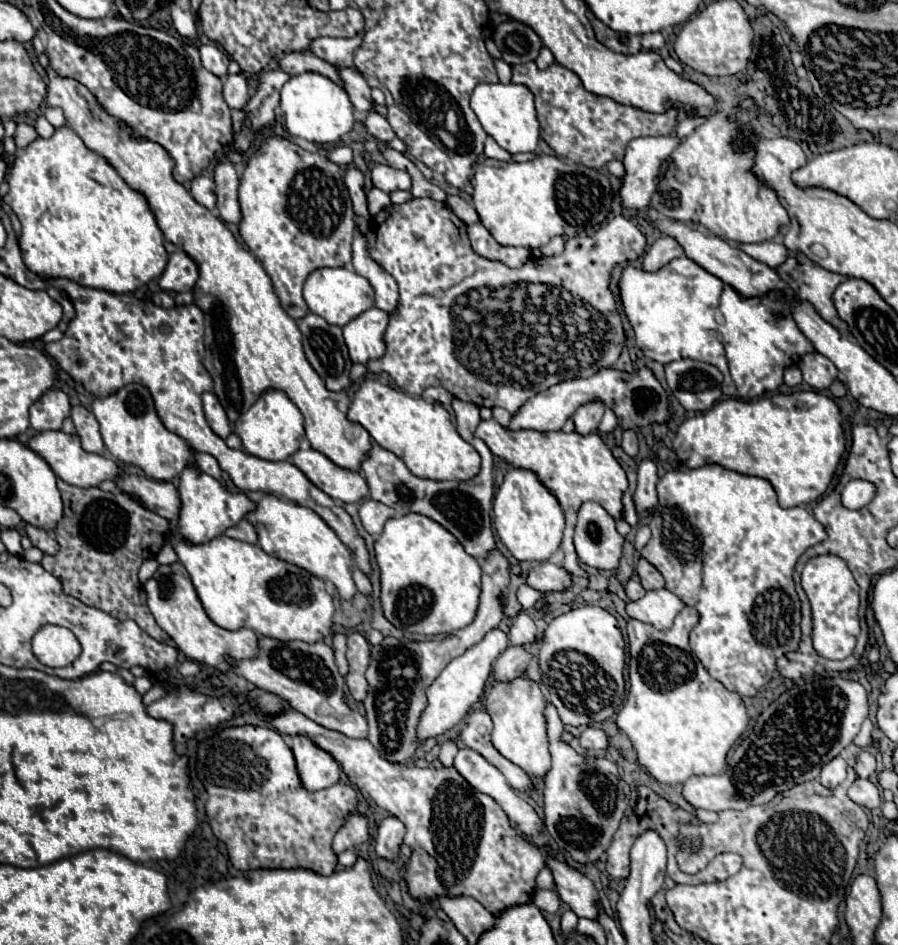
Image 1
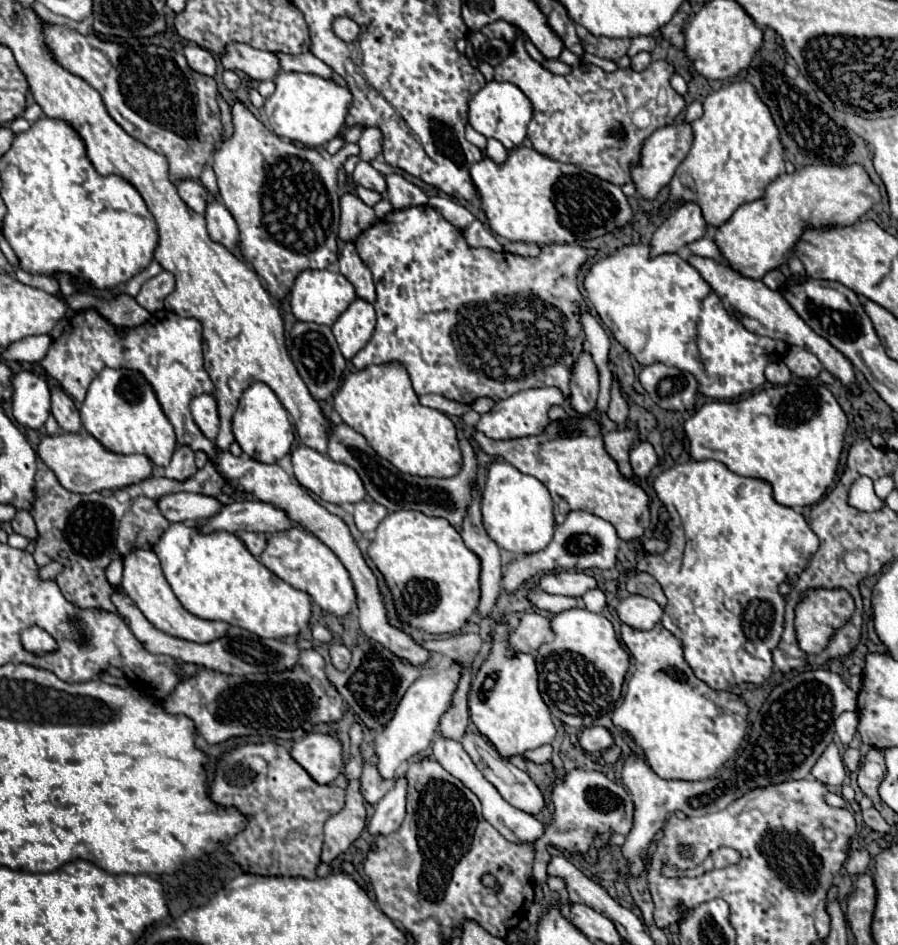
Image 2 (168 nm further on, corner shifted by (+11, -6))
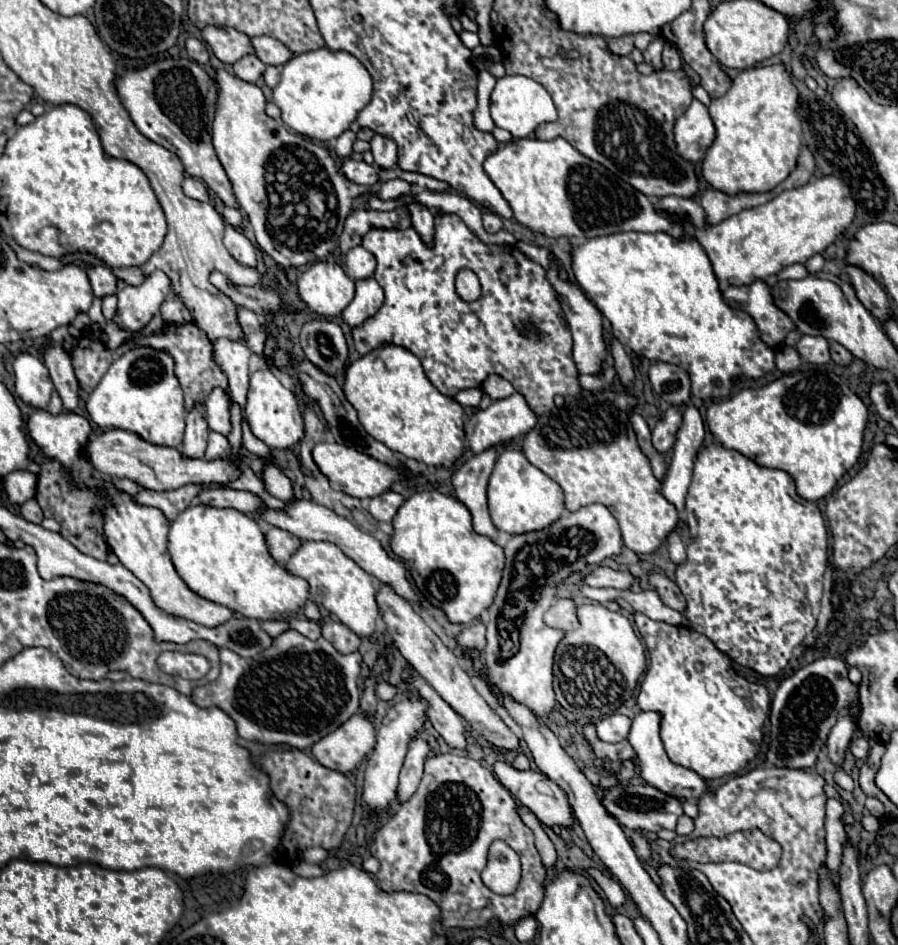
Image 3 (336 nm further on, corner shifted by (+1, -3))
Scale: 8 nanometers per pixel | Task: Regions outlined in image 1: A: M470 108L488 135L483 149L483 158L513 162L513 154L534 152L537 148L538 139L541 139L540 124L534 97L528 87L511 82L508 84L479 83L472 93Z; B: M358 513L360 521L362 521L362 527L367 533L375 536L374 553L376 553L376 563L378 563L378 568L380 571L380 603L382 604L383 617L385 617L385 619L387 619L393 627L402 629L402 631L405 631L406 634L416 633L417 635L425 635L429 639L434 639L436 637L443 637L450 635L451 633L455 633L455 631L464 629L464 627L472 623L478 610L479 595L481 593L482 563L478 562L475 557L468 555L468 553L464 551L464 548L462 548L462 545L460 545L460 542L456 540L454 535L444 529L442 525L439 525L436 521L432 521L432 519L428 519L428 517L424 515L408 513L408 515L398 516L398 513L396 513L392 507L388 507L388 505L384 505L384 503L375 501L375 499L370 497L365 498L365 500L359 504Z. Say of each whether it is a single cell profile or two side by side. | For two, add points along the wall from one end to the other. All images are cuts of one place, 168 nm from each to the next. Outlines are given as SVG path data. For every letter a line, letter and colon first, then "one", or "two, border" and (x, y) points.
A: two, border (488, 136), (491, 136), (512, 154)
B: two, border (397, 516), (392, 516), (383, 525), (376, 537)

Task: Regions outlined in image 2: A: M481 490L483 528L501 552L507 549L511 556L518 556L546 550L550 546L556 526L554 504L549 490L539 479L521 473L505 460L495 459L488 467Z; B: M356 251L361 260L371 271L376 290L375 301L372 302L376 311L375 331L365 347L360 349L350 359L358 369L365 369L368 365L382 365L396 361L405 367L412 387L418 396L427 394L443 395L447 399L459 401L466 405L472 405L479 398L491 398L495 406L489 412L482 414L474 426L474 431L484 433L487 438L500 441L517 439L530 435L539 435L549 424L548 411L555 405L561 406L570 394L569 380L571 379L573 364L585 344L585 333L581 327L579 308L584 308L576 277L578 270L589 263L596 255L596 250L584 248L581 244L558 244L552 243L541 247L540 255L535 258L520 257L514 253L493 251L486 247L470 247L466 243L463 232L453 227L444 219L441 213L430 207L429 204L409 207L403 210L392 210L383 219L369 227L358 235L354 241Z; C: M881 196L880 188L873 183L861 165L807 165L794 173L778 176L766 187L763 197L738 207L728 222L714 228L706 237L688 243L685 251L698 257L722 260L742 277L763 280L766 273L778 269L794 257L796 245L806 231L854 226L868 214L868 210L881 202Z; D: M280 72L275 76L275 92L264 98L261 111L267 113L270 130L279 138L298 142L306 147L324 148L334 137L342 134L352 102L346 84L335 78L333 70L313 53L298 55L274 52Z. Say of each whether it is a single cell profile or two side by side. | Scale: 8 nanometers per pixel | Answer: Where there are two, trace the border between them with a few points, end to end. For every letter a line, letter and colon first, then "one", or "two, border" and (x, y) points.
A: one
B: two, border (565, 398), (554, 386), (543, 386), (518, 390), (506, 398), (495, 401)
C: two, border (711, 234), (712, 241), (719, 249), (721, 259)
D: two, border (280, 72), (313, 72), (325, 78), (334, 78)

